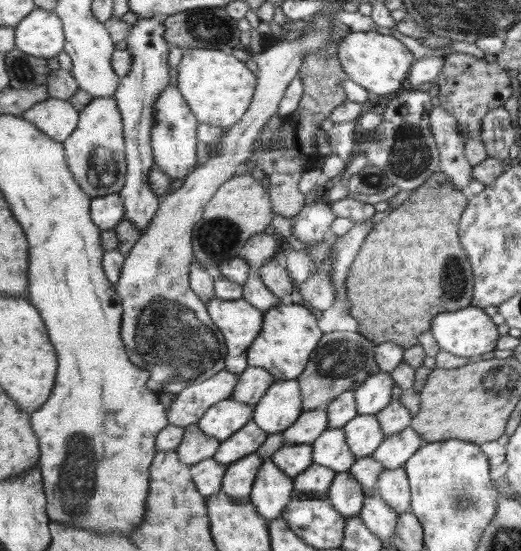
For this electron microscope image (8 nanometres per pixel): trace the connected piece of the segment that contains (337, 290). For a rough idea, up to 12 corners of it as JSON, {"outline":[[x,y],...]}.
{"outline":[[372,220],[355,223],[332,249],[334,297],[346,300],[346,277]]}

